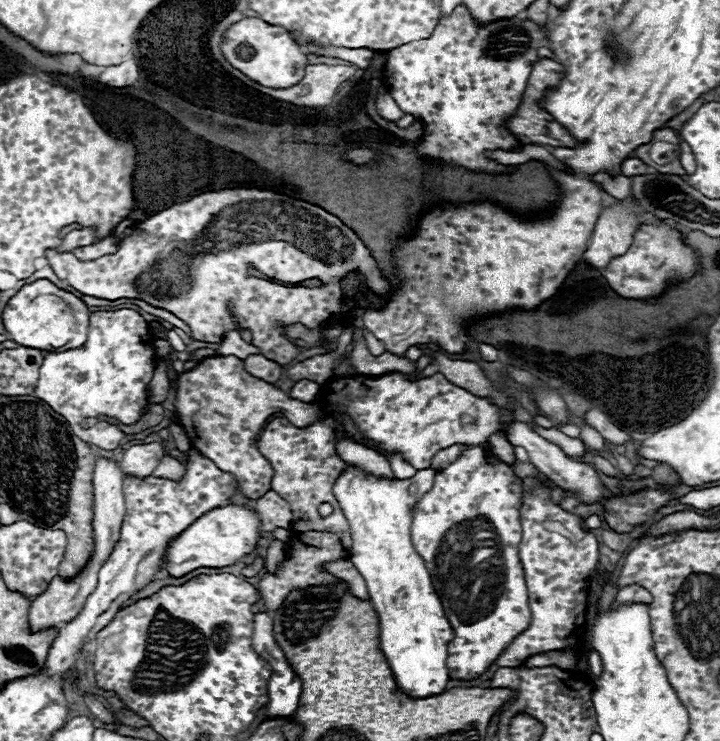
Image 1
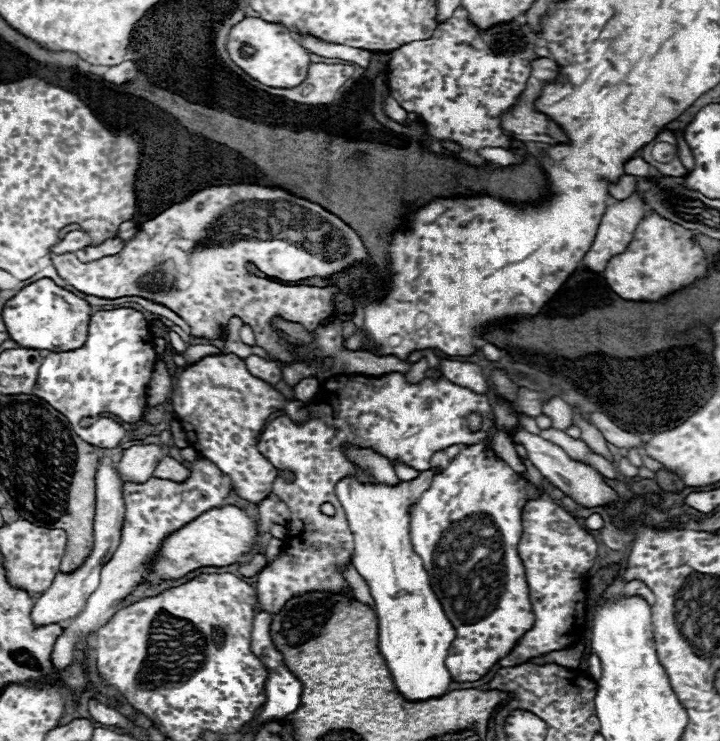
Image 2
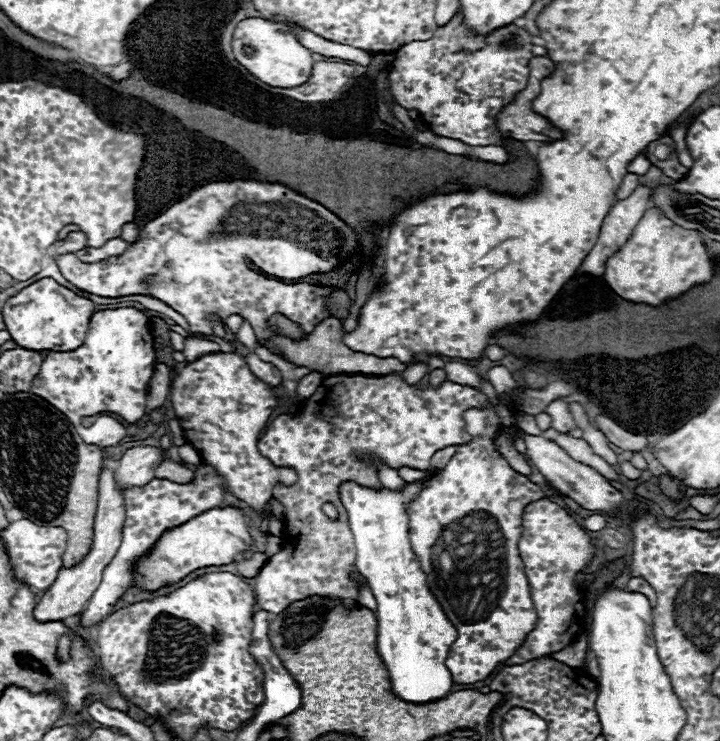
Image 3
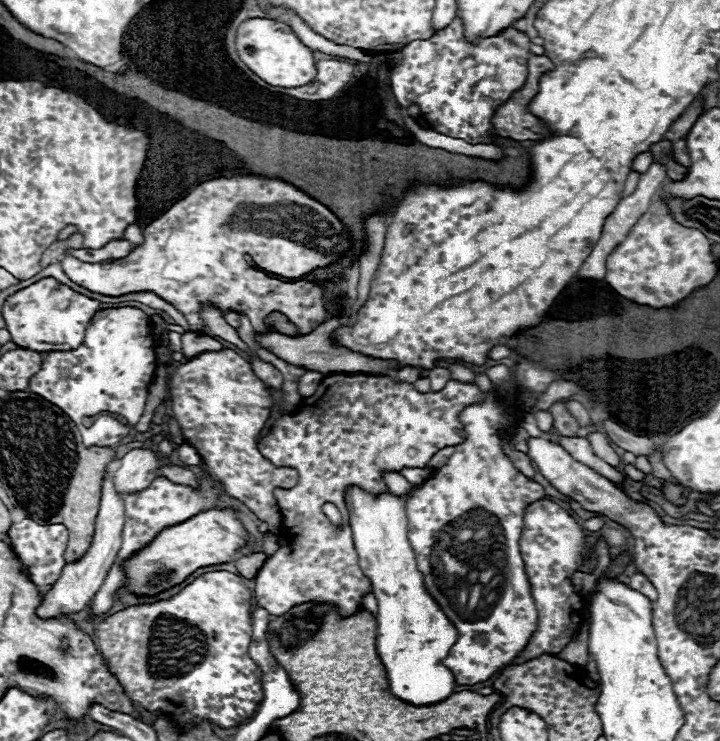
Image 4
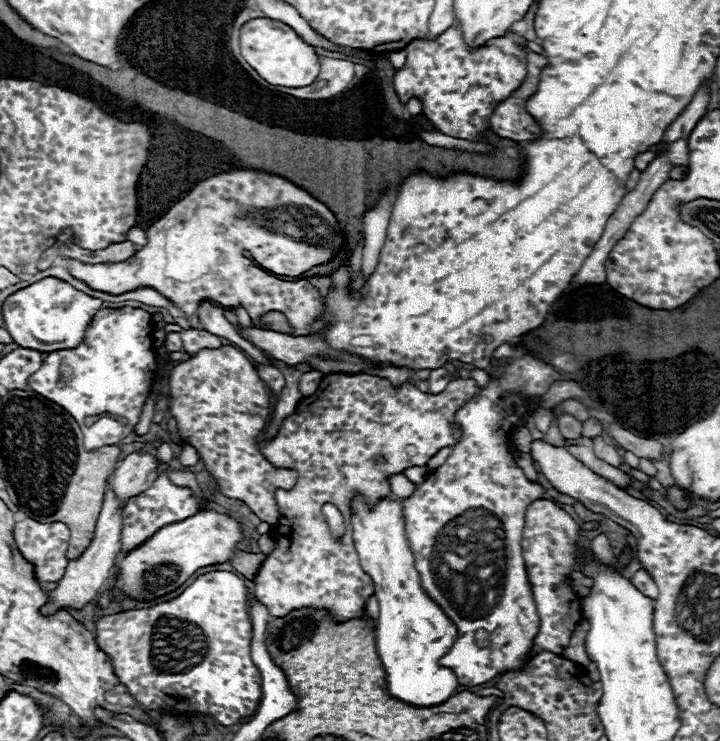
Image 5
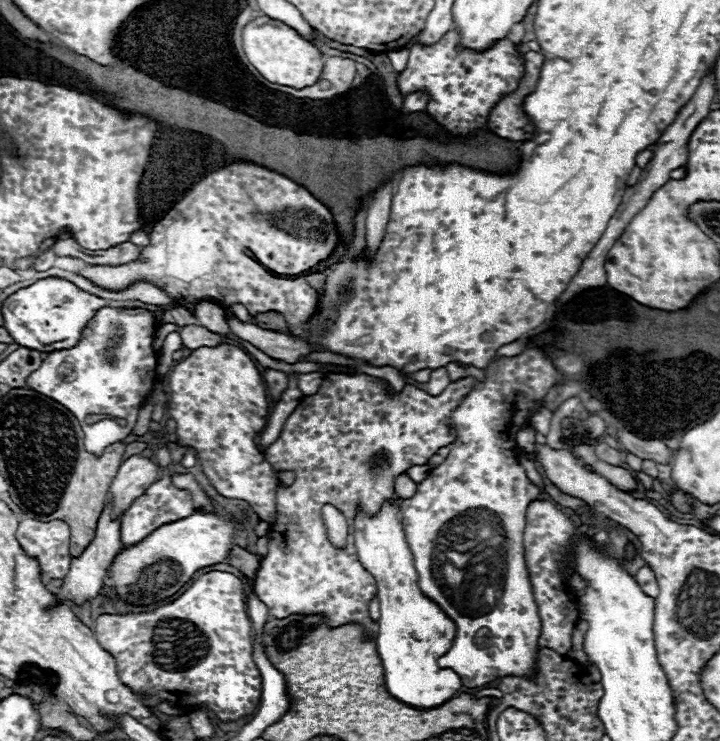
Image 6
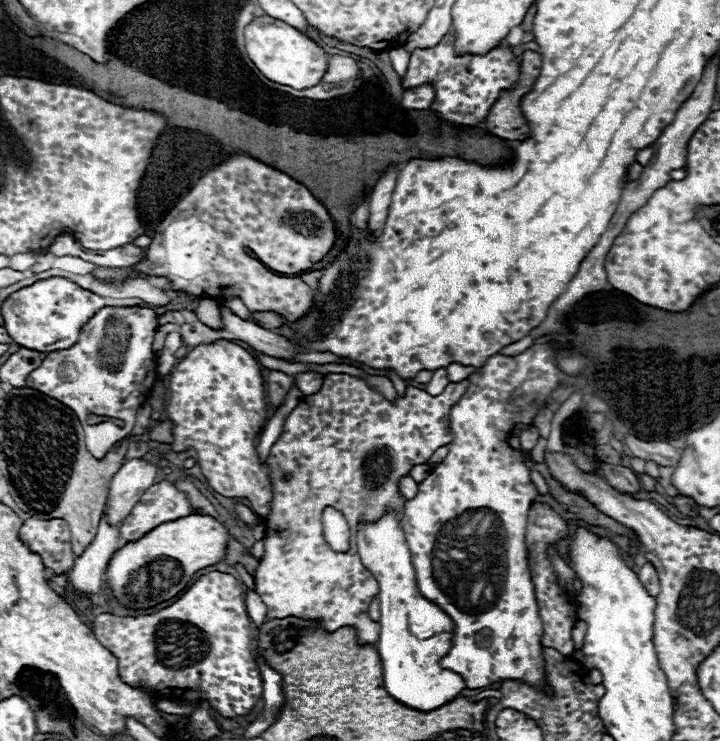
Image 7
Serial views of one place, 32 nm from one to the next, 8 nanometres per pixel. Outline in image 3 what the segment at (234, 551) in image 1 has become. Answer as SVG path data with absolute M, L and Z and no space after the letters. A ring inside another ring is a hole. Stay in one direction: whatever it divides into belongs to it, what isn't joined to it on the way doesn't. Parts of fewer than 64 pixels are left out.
M234 506L212 508L210 512L202 512L202 516L196 516L194 520L182 524L182 528L174 528L166 532L158 540L152 554L146 556L138 566L140 578L136 580L136 586L144 590L156 590L162 584L182 580L184 576L188 576L198 568L230 564L234 562L236 554L248 550L250 544L252 544L252 536L242 510Z

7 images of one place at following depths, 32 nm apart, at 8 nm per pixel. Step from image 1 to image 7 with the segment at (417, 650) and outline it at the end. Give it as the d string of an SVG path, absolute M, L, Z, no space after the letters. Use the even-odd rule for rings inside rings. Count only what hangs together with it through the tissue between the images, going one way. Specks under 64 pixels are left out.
M388 510L376 522L360 522L356 532L358 556L366 570L370 570L378 582L380 600L380 634L376 650L382 660L382 676L386 692L414 710L434 710L460 696L464 680L450 670L444 670L438 662L452 646L454 622L434 602L424 598L416 586L416 572L412 566L412 554L408 550L404 530L394 510Z

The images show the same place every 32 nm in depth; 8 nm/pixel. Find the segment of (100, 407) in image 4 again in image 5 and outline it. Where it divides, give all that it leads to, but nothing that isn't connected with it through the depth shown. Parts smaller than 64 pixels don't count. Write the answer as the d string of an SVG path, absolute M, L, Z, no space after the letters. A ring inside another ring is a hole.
M102 308L94 314L78 348L50 352L42 368L30 376L30 390L62 406L76 422L84 416L116 414L134 426L156 378L156 352L152 344L150 314L140 308Z

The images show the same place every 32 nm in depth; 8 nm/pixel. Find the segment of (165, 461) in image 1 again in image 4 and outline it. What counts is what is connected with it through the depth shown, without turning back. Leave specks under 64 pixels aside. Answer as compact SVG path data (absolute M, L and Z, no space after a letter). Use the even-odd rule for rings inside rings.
M162 464L162 466L158 468L158 476L164 476L164 478L172 480L174 484L190 484L190 486L196 486L196 476L194 476L194 472L186 470L184 466Z

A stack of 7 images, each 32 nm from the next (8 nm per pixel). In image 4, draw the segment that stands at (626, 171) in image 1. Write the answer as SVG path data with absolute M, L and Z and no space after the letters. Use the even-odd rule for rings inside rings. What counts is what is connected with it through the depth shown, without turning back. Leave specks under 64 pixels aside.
M642 152L642 154L638 154L638 156L634 158L632 170L638 172L638 174L642 174L642 172L646 172L646 170L650 168L650 164L652 164L652 156L650 156L648 152Z

